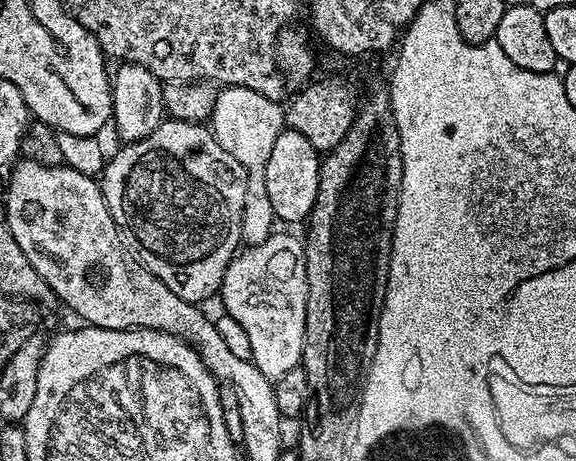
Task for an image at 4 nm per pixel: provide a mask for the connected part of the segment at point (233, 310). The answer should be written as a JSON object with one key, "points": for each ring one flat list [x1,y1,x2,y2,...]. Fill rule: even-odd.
{"points":[[276,231,265,242,244,247,227,263,222,296,222,311,245,330,254,350,260,347,261,340,267,340,268,373,286,374,300,367,307,305,307,259,300,237,298,240,287,232]]}

